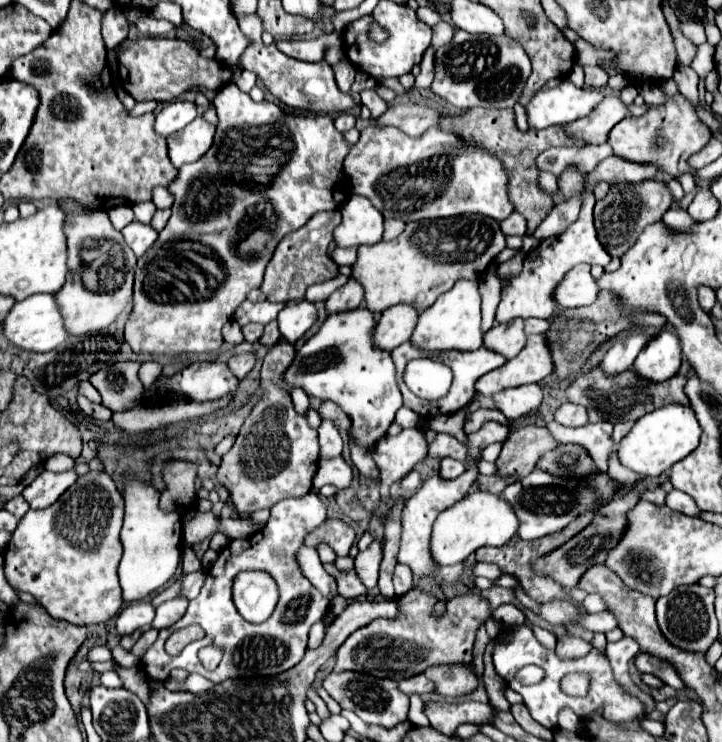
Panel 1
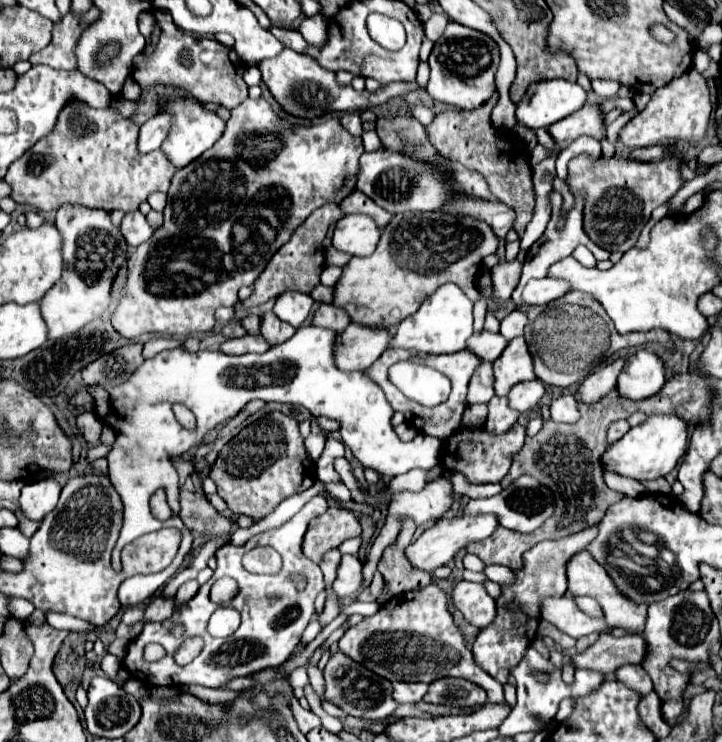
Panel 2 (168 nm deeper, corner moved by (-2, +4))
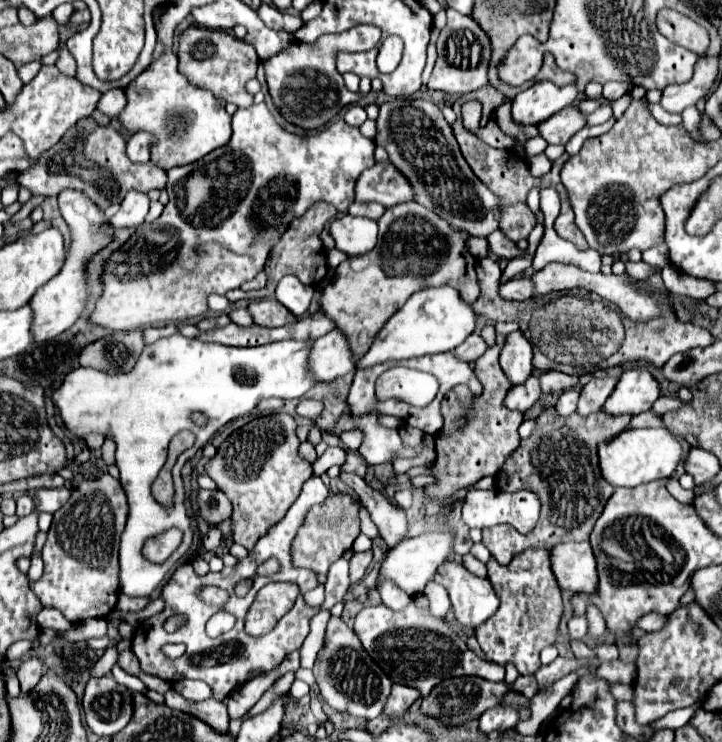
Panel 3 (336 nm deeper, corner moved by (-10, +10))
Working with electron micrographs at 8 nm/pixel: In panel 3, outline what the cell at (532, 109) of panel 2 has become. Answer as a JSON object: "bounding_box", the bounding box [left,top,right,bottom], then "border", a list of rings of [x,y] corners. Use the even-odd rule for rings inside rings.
{"bounding_box":[512,82,578,126],"border":[[[536,82],[512,100],[512,116],[520,124],[538,126],[558,110],[574,104],[578,94],[576,84],[556,86],[554,82]]]}

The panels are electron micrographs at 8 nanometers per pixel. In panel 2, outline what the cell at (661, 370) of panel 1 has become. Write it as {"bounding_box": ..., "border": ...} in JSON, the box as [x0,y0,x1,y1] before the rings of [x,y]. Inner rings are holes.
{"bounding_box":[616,350,666,402],"border":[[[638,350],[626,360],[618,376],[616,390],[622,398],[638,402],[658,394],[664,382],[666,376],[664,376],[662,360],[654,352]]]}

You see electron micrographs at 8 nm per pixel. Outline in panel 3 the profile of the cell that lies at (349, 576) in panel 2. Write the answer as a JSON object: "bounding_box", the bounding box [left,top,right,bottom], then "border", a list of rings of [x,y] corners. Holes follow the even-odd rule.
{"bounding_box":[350,550,372,584],"border":[[[372,550],[352,556],[352,560],[350,560],[350,580],[352,580],[352,584],[356,584],[364,578],[370,562],[372,562]]]}

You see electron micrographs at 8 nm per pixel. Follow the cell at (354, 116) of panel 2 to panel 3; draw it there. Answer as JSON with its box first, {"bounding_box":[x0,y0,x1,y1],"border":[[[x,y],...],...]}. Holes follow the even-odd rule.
{"bounding_box":[344,106,366,126],"border":[[[352,106],[352,108],[346,112],[344,120],[346,120],[350,126],[362,126],[362,122],[366,120],[366,110],[364,110],[362,106]]]}

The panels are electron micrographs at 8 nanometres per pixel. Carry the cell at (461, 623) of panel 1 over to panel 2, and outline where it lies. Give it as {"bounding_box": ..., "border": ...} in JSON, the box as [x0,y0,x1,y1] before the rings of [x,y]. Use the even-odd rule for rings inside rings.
{"bounding_box":[338,584,504,702],"border":[[[436,584],[394,596],[374,616],[366,616],[356,626],[350,626],[340,638],[338,648],[390,682],[430,684],[434,680],[454,676],[482,686],[488,694],[488,702],[504,702],[502,684],[476,666],[472,652],[464,644],[460,628],[448,612],[446,592]]]}

